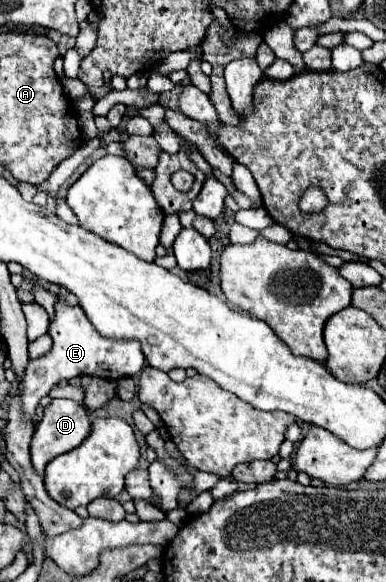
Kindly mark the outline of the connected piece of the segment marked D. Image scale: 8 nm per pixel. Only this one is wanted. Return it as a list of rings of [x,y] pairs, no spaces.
[[[53,399],[49,407],[45,407],[43,419],[37,423],[33,441],[31,441],[31,461],[39,475],[43,475],[45,465],[55,459],[61,453],[67,453],[75,447],[79,447],[87,435],[91,433],[91,413],[85,405],[69,401],[69,399]]]

